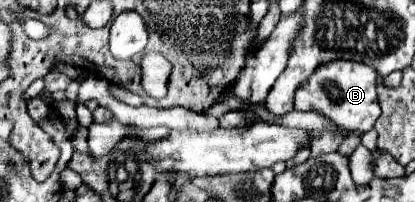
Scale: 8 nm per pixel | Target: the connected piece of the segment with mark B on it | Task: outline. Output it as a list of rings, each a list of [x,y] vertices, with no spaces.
[[[336,60],[316,66],[312,78],[302,82],[296,90],[296,110],[316,110],[318,114],[330,118],[336,126],[346,130],[368,132],[374,128],[374,122],[380,116],[378,96],[376,96],[376,70],[364,62]]]

